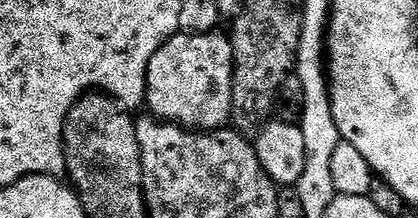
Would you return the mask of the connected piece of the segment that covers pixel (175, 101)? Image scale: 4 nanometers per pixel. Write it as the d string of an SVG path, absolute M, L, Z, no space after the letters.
M219 30L205 35L185 35L177 33L166 40L162 49L150 57L148 70L148 97L146 107L155 118L170 123L179 123L181 127L195 129L201 133L218 131L225 126L228 118L234 115L232 109L232 78L234 77L234 49L227 34L220 35Z

